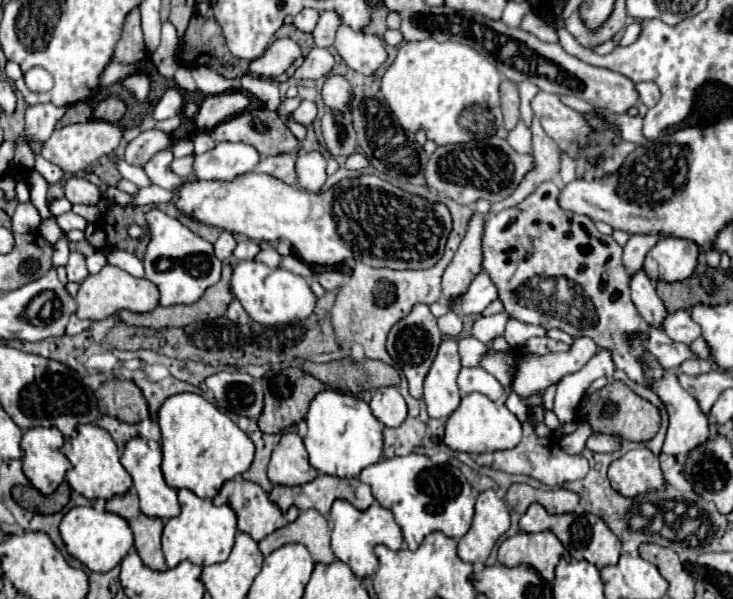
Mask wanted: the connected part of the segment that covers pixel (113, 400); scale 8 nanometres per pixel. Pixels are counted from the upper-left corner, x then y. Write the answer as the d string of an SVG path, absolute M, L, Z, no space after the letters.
M113 380L113 382L101 384L95 396L97 396L99 412L115 416L121 422L133 424L149 416L147 402L141 390L131 380Z

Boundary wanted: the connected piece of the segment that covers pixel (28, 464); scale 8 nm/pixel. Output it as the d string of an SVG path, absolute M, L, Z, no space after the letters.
M29 428L23 434L23 472L41 494L53 494L63 482L71 462L61 452L63 434L55 428Z

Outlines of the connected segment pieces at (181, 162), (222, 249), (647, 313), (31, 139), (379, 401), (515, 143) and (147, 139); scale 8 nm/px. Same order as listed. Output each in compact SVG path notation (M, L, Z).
M187 156L187 158L175 158L169 164L169 170L173 170L177 176L189 176L191 174L191 156Z
M223 232L223 234L219 236L219 240L215 242L215 256L217 256L219 260L229 258L231 252L233 252L233 248L235 248L235 244L237 244L235 236L233 236L231 232Z
M643 270L635 274L635 278L629 280L631 286L631 300L635 308L639 310L641 318L651 326L651 328L661 328L665 318L667 318L667 308L663 306L661 298L657 296L655 282L649 280Z
M43 104L43 106L31 106L25 112L25 130L23 130L23 140L27 144L43 144L51 132L55 130L55 124L61 120L65 114L63 108Z
M387 386L387 388L377 388L373 392L373 398L369 402L369 408L373 416L383 422L385 426L401 426L403 420L407 418L407 404L403 396L399 394L397 388Z
M523 120L517 122L517 126L509 132L507 142L513 146L517 152L531 152L531 128L523 124Z
M153 128L153 130L139 134L135 140L127 144L125 160L133 166L143 166L153 154L171 146L173 146L173 136L169 132L161 132Z

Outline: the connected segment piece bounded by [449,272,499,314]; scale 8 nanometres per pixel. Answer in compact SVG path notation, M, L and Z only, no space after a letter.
M479 272L473 278L467 294L463 294L463 298L457 298L455 302L451 302L449 308L457 314L481 314L497 298L499 298L497 286L489 278L489 274Z

